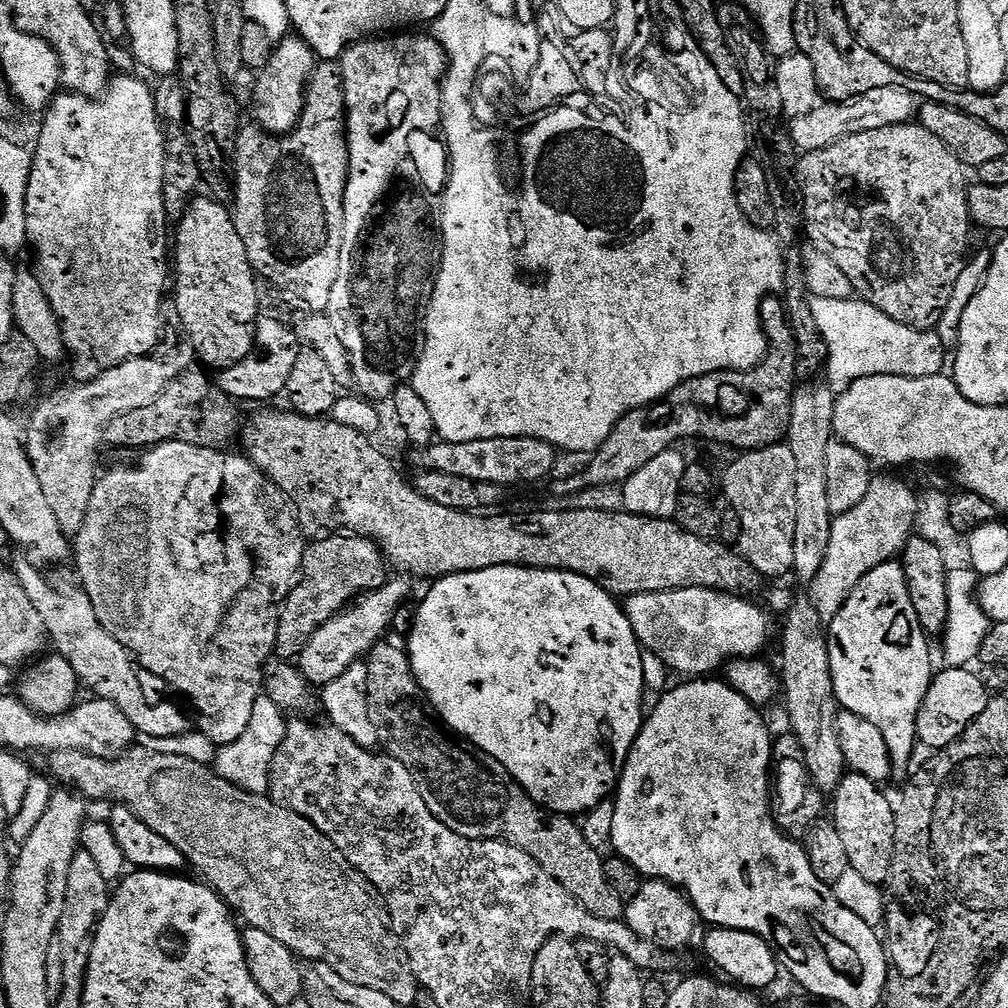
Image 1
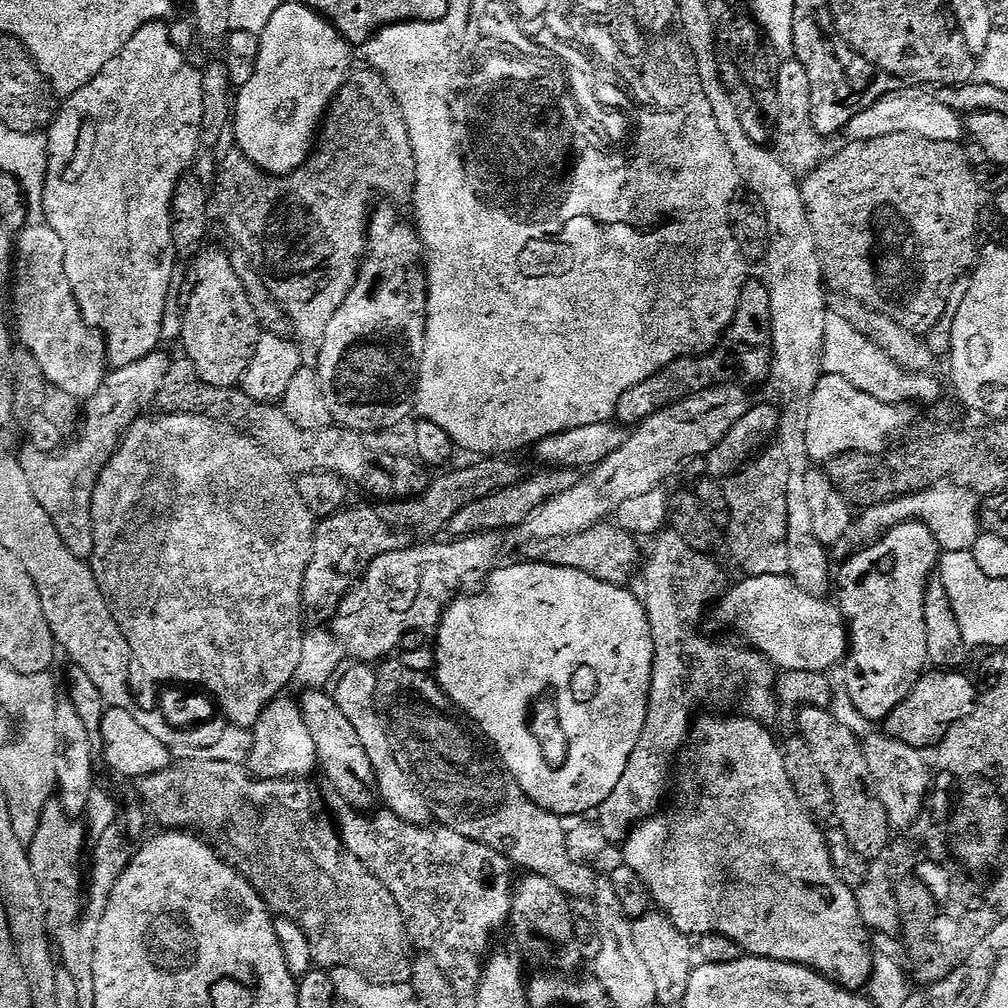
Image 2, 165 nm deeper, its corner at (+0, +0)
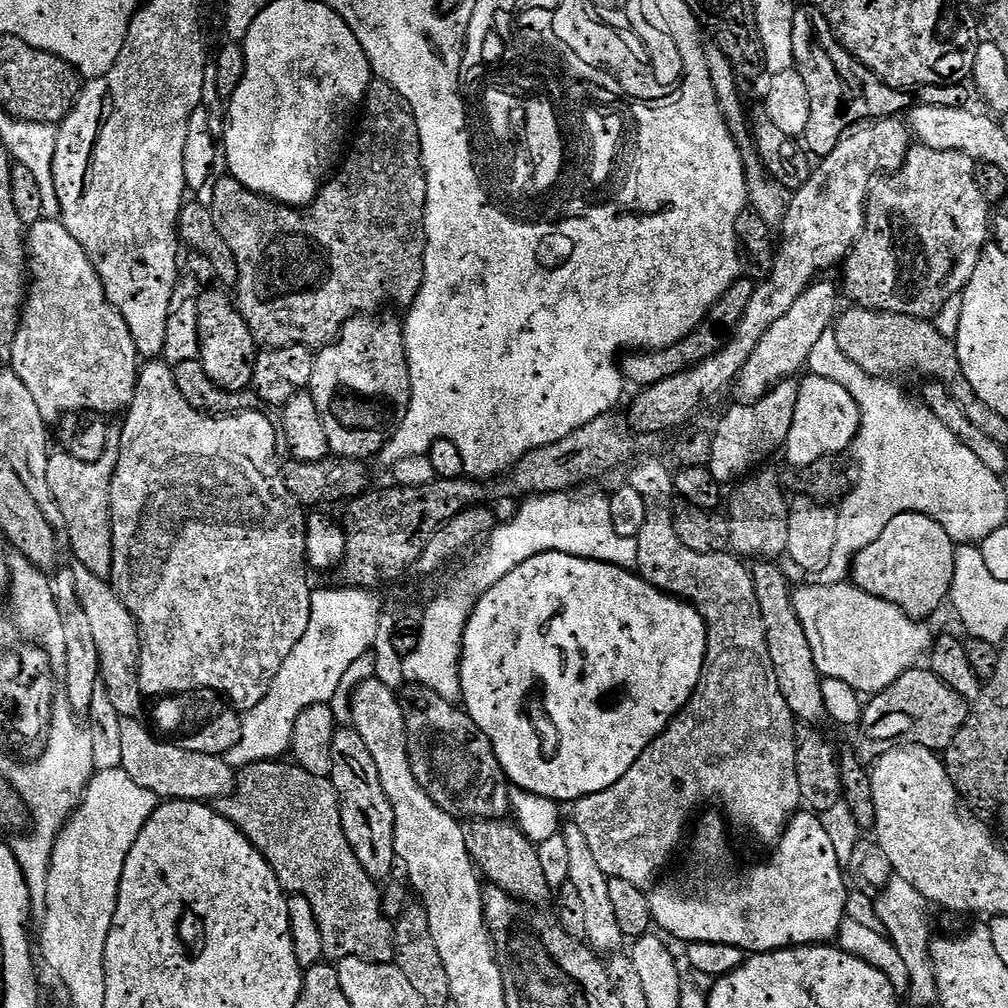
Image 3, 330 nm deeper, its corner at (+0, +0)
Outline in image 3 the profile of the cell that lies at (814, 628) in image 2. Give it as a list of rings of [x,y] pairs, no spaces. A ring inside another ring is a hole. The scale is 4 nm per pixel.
[[[847,583],[808,584],[795,589],[792,605],[821,677],[844,682],[858,694],[875,694],[917,663],[916,655],[924,648],[923,627],[905,615],[903,608]]]

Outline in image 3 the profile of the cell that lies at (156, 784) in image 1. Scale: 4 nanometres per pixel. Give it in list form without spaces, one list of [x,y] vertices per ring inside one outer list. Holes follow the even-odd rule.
[[[263,760],[243,769],[239,773],[235,792],[223,801],[223,815],[260,851],[285,893],[301,896],[310,902],[310,910],[314,910],[324,943],[324,956],[329,961],[339,962],[353,956],[375,964],[393,963],[396,955],[392,941],[394,924],[391,919],[384,920],[380,913],[382,892],[376,889],[377,881],[358,862],[346,838],[340,817],[340,797],[336,795],[335,786],[331,779],[310,774],[295,763],[284,763]]]

